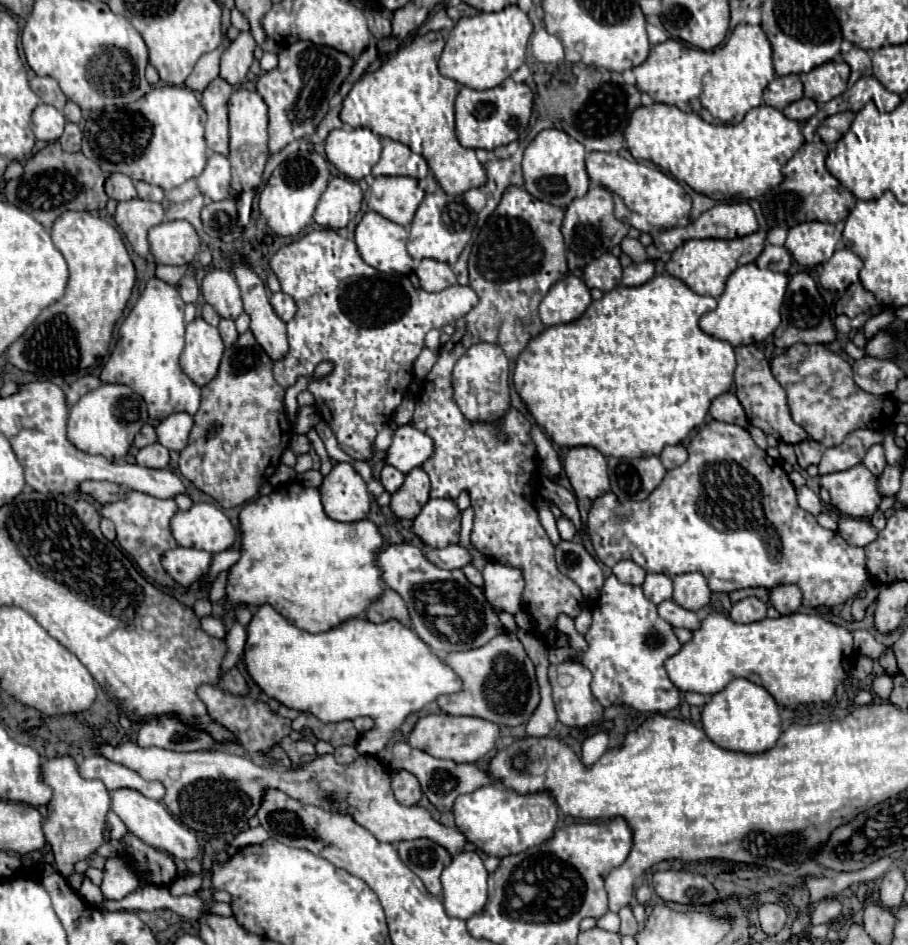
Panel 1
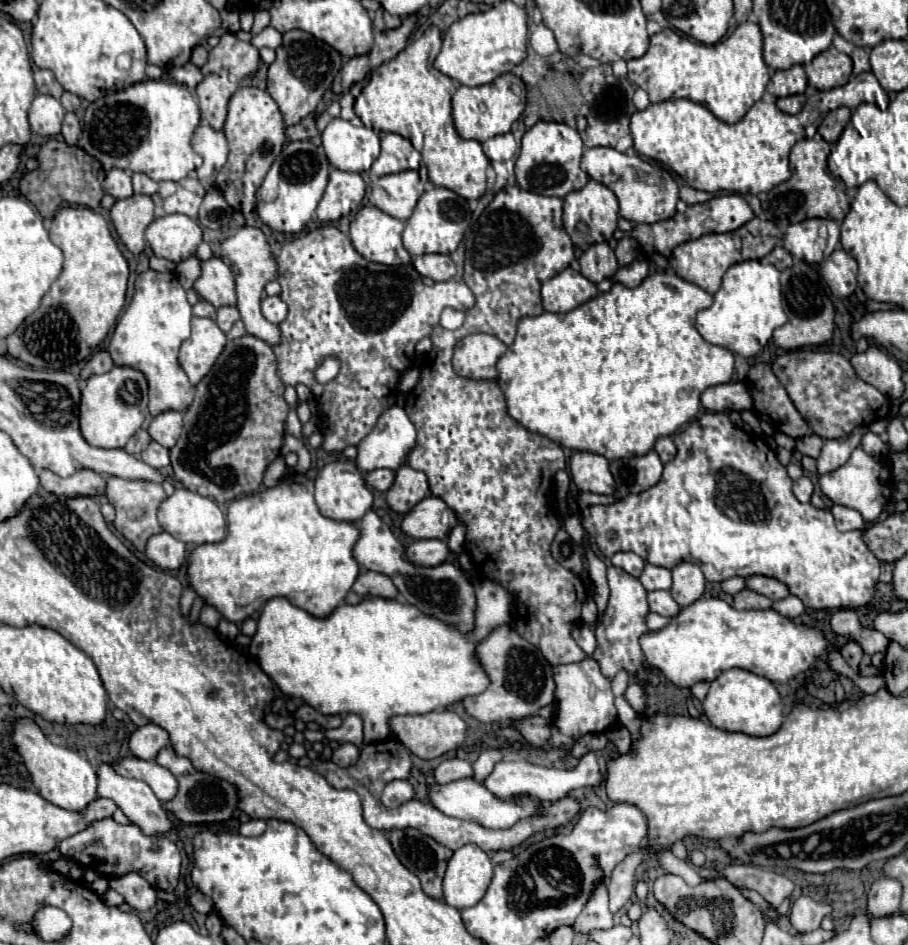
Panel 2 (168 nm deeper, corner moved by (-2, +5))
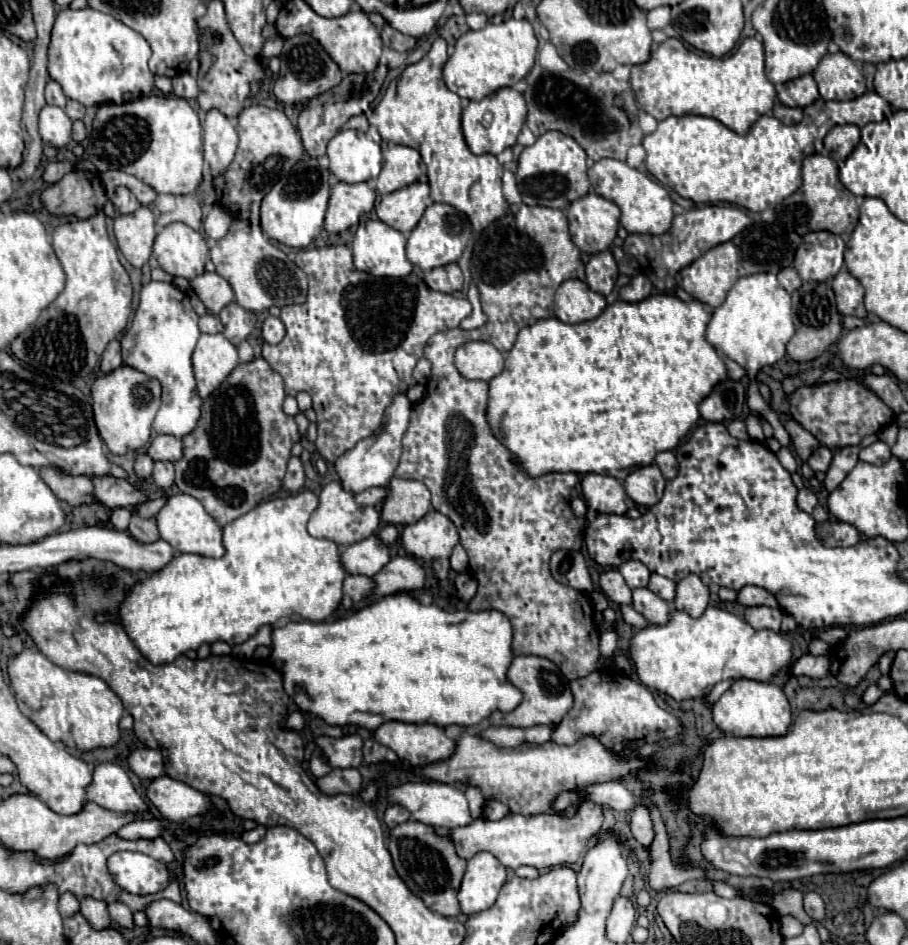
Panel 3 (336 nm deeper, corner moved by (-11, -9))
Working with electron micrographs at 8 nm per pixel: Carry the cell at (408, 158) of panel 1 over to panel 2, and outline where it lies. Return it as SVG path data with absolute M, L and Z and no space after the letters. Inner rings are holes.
M392 132L382 134L380 146L382 146L382 152L370 168L372 178L420 168L421 154L412 146L410 140L402 138L400 134L392 134Z

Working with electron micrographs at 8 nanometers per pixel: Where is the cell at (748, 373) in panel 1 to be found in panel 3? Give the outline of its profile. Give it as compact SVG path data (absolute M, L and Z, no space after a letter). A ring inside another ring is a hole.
M783 412L783 414L779 414L779 420L785 426L785 430L789 432L791 442L793 442L793 448L799 454L799 458L801 460L807 460L811 456L811 452L819 446L819 440L811 432L807 432L799 422L795 422L791 414Z

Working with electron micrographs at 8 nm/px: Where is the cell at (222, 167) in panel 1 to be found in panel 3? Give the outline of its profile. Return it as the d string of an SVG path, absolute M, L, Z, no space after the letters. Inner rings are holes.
M211 110L205 116L203 152L213 180L225 174L237 152L237 132L233 124L217 110Z

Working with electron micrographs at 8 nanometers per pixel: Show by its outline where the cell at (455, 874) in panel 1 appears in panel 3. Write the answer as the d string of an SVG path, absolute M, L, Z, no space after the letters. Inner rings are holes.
M479 852L471 860L467 860L467 870L457 892L461 912L465 916L471 916L489 910L495 904L505 878L505 866L489 852Z

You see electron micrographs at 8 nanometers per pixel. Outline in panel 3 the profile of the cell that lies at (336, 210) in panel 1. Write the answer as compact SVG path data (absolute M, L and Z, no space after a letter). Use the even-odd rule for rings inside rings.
M337 182L331 188L329 208L325 214L325 230L329 234L345 232L359 222L363 214L369 214L375 204L375 190L367 182L345 184Z

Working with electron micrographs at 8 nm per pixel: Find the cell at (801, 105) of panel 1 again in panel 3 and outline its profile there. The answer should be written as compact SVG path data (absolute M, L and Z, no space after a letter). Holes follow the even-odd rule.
M779 102L773 108L773 116L779 118L783 124L797 124L803 120L803 110L801 108L789 108L789 106L781 106Z

